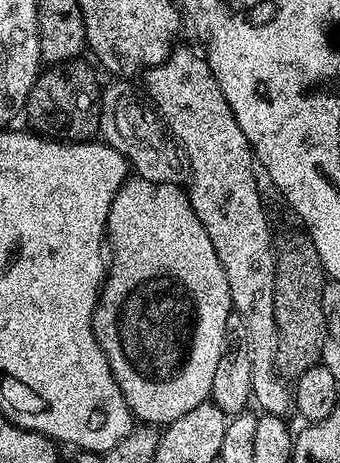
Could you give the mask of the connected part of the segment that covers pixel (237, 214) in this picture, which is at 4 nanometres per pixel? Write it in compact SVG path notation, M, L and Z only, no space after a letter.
M177 47L167 60L147 69L147 76L147 99L182 149L190 169L190 183L186 188L188 200L194 206L194 214L198 214L198 222L206 226L210 242L214 242L214 254L218 254L222 270L226 270L233 309L246 320L253 383L251 399L261 413L287 417L294 405L293 393L285 377L276 370L280 335L274 322L274 232L268 229L268 216L260 201L252 147L246 142L246 134L242 134L222 94L222 86L218 86L218 78L214 78L201 53L199 56L188 48Z

